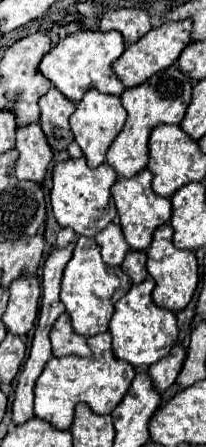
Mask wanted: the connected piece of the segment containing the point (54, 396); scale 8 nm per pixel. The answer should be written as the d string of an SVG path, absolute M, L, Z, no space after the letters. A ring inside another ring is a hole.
M111 333L93 335L89 341L89 357L51 357L35 383L35 417L51 423L55 429L69 429L77 403L89 405L97 415L109 415L127 393L135 377L135 369L127 361L119 361L111 349Z

